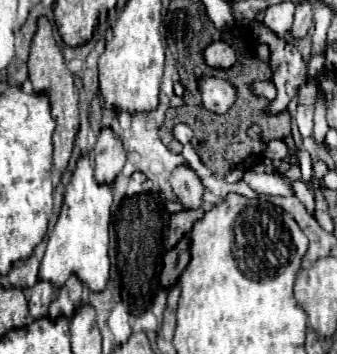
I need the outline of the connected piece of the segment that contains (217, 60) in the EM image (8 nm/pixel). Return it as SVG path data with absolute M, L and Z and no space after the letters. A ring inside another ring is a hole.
M214 42L204 50L206 64L212 68L222 68L222 70L234 66L236 56L238 56L236 50L232 46L228 46L226 42Z

